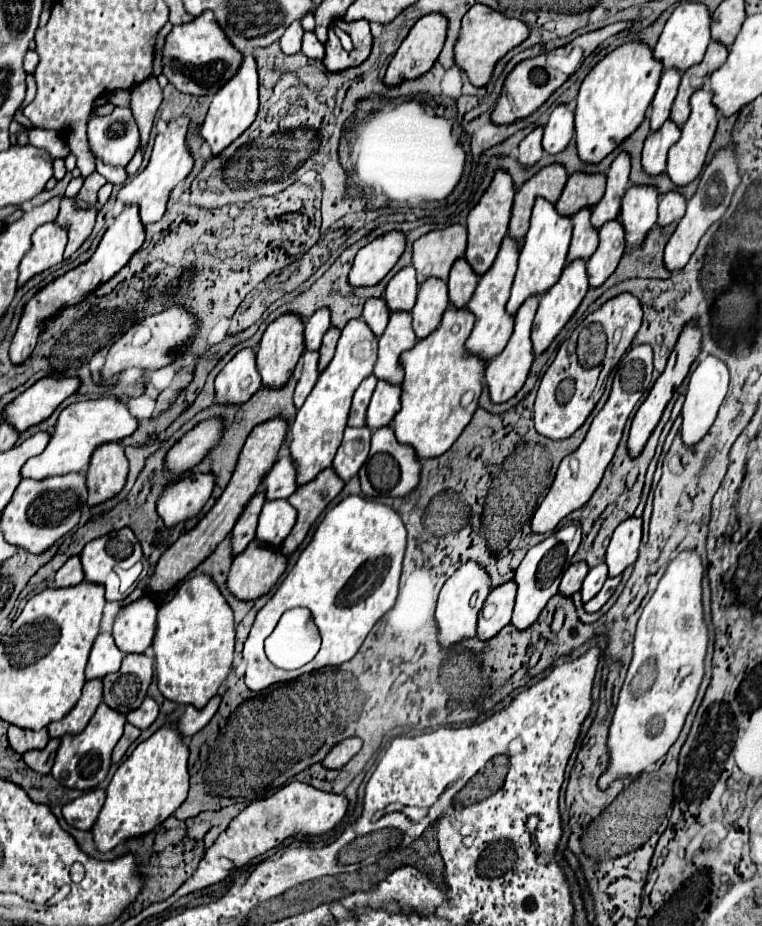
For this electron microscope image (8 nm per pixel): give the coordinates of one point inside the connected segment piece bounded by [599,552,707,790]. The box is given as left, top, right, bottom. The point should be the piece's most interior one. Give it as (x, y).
(670, 643)

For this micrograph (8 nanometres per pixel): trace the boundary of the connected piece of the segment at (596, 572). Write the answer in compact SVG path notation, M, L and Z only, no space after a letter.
M597 564L589 570L585 582L583 582L583 588L581 588L581 596L583 596L583 602L591 600L601 588L603 588L603 582L607 580L607 566L605 564Z

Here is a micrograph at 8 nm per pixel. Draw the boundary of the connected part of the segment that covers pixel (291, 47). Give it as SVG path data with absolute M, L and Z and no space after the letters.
M293 22L279 38L279 46L285 54L295 54L301 50L301 38L303 38L303 28L299 22Z

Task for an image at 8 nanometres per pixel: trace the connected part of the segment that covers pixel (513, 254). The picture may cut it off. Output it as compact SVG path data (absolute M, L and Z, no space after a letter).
M507 234L501 242L501 248L499 248L499 254L497 254L493 266L479 278L479 286L477 286L473 298L467 304L467 308L475 314L477 320L475 320L475 328L473 328L465 346L471 354L479 354L485 360L491 360L493 356L497 356L503 350L503 346L509 342L511 330L515 326L515 318L513 318L513 314L507 312L505 304L509 300L509 290L511 290L513 276L515 276L515 270L517 270L519 254L521 254L521 246L517 244L515 238L511 238Z

